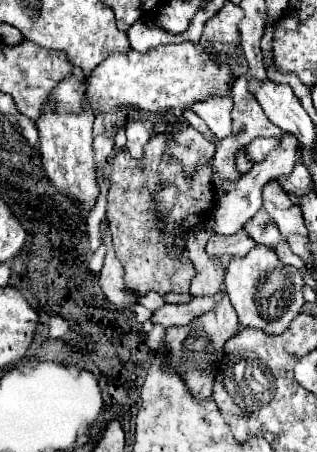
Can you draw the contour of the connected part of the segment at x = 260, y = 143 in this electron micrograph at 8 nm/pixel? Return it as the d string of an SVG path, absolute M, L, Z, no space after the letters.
M254 138L254 140L244 148L244 152L246 152L246 156L250 156L250 160L262 162L264 156L266 156L270 150L278 148L278 146L280 146L280 140L276 140L276 138Z

